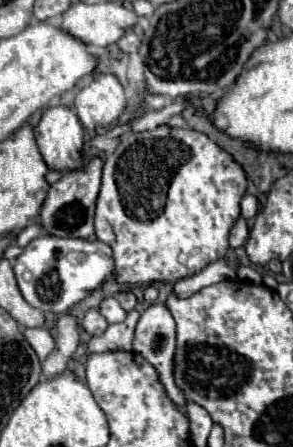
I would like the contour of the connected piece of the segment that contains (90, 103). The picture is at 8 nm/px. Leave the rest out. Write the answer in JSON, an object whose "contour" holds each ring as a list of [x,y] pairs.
{"contour":[[[95,75],[97,79],[91,81],[91,85],[83,87],[75,97],[75,109],[85,129],[93,131],[97,127],[111,127],[119,115],[125,111],[125,93],[121,83],[115,75]]]}

